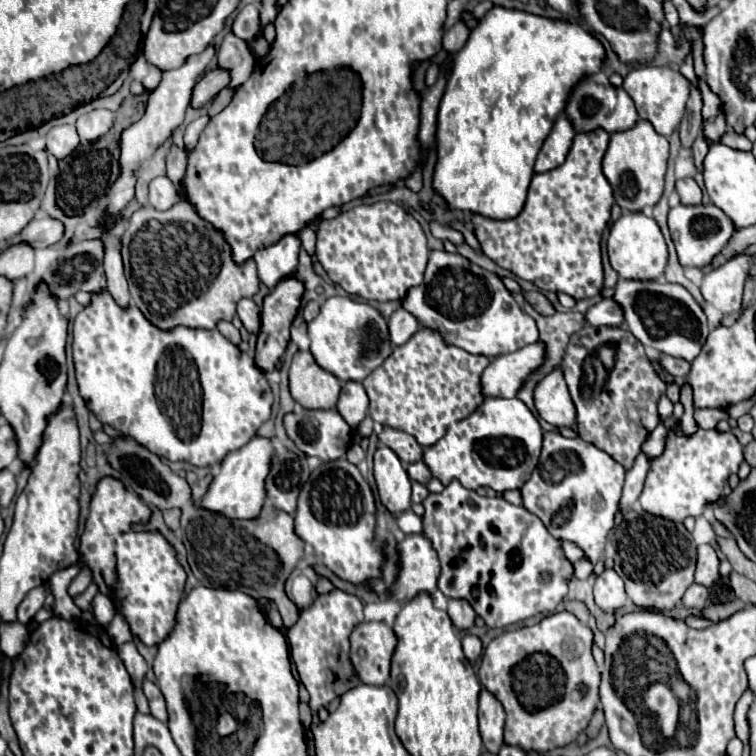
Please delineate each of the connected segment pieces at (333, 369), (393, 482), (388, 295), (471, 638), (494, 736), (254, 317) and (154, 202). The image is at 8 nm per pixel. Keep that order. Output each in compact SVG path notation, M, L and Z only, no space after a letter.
M333 296L321 304L321 312L315 320L309 322L311 354L321 368L335 374L339 380L357 380L367 378L375 368L379 368L393 352L389 338L387 320L379 310L367 302L355 302L351 298Z
M379 446L375 452L375 480L381 502L393 514L411 506L411 478L401 466L397 454L387 446Z
M395 202L355 206L333 220L321 220L317 230L317 260L329 278L365 300L401 300L409 288L423 282L427 258L429 250L421 224Z
M465 634L463 638L463 652L469 662L475 662L481 654L481 640L475 634Z
M481 690L479 696L479 732L483 738L483 746L497 754L503 742L503 728L505 728L505 710L501 702L489 694L487 690Z
M243 298L237 304L237 314L243 322L243 326L247 328L249 334L259 334L261 328L261 308L251 300L251 298Z
M159 176L149 184L149 204L157 210L169 210L175 202L183 200L181 186L173 184L167 176Z

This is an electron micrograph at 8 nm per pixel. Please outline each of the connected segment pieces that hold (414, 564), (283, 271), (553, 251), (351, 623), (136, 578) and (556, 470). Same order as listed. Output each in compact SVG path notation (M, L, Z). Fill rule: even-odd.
M411 534L399 542L401 574L391 586L393 598L415 598L419 594L433 594L439 580L439 558L423 534Z
M285 234L279 242L259 250L253 256L259 270L259 280L267 288L273 288L281 278L293 274L297 268L299 250L301 250L299 234Z
M605 130L577 134L561 166L533 176L525 208L517 218L501 222L475 214L475 236L485 256L541 290L565 292L575 300L597 296L603 288L599 242L613 206L613 190L601 170L607 144Z
M333 588L329 594L317 596L317 600L301 610L299 620L287 630L287 642L291 648L291 658L295 662L301 684L307 688L311 700L309 706L313 714L327 706L335 696L343 696L347 690L355 688L359 682L355 668L351 664L351 644L349 636L363 622L363 604L357 596Z
M127 532L117 540L117 584L111 594L111 600L115 602L117 610L125 616L125 620L131 626L131 632L141 638L147 646L163 642L167 634L175 626L175 610L183 594L185 586L185 570L175 558L175 550L169 546L169 542L155 532Z
M545 432L539 464L521 488L523 506L543 522L553 538L577 544L585 560L597 564L605 560L605 546L615 526L625 472L623 464L595 444L581 438L569 440L557 432Z

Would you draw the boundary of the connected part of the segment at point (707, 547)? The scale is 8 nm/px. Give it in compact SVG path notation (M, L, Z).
M701 544L697 548L697 570L695 570L695 582L703 586L713 586L719 582L719 558L711 544Z

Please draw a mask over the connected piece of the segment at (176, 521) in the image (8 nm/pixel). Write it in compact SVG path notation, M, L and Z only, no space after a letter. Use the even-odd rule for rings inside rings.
M171 508L171 510L163 510L163 518L169 530L179 530L181 510L179 508Z

